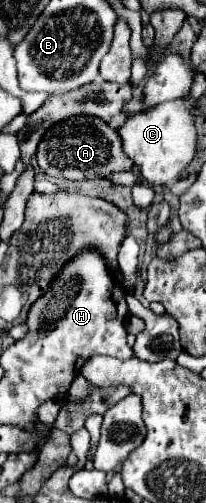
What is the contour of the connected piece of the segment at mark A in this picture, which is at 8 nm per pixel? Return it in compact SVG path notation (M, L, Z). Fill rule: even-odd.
M72 116L50 126L38 144L36 162L46 174L66 180L102 178L110 172L132 168L132 160L124 154L118 132L96 116Z

